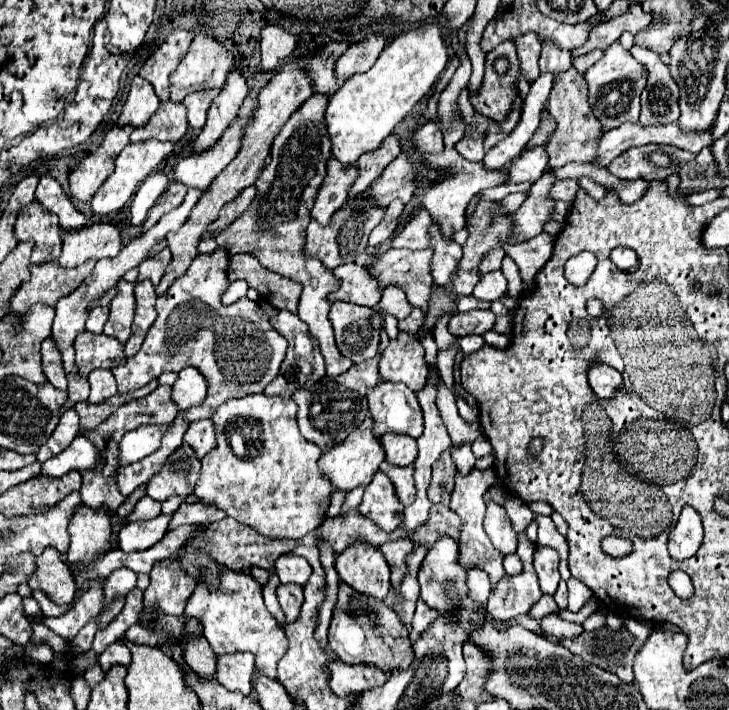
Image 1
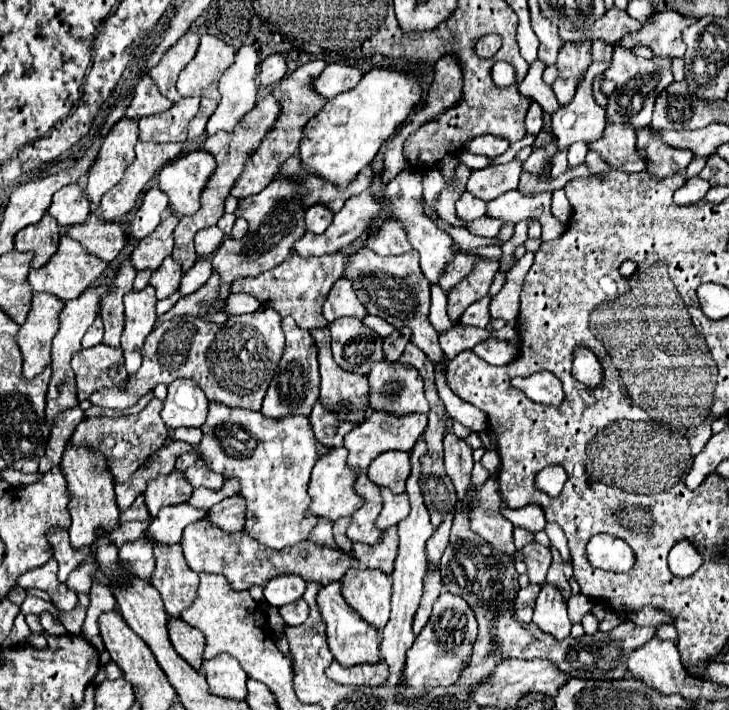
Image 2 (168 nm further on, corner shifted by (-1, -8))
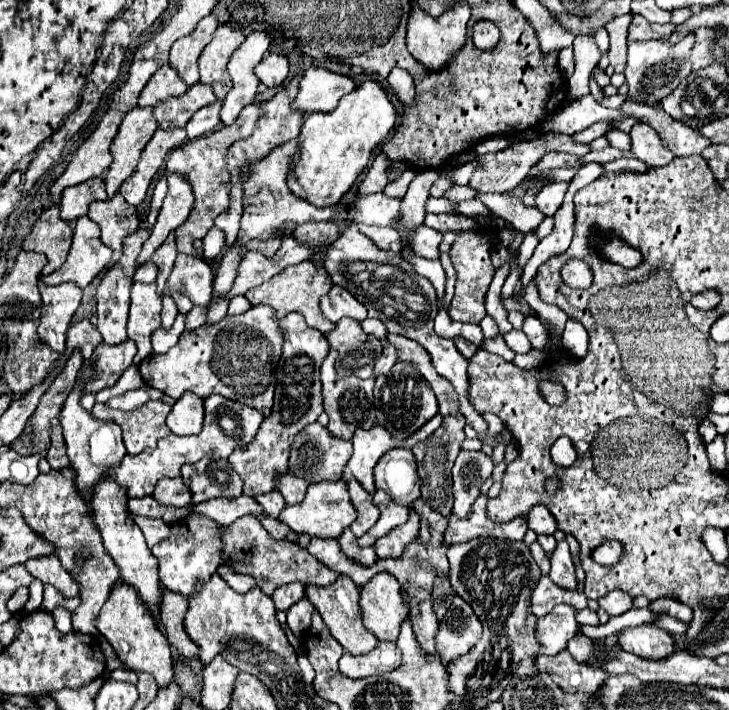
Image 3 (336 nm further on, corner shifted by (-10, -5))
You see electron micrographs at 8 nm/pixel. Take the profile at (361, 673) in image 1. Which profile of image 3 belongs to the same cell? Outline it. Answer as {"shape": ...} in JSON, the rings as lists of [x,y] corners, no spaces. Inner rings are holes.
{"shape":[[[380,641],[376,649],[372,649],[370,653],[364,655],[344,653],[340,659],[340,673],[350,679],[360,679],[394,671],[398,669],[398,665],[400,665],[400,649],[394,643]]]}

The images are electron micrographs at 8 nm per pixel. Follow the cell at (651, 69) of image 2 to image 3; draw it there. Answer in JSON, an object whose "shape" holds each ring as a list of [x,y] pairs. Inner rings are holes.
{"shape":[[[690,33],[684,41],[680,43],[670,43],[670,41],[630,41],[628,43],[628,63],[624,69],[626,83],[630,87],[628,91],[628,101],[636,103],[658,103],[666,95],[670,95],[678,83],[682,83],[690,71],[690,49],[696,43],[696,35]]]}

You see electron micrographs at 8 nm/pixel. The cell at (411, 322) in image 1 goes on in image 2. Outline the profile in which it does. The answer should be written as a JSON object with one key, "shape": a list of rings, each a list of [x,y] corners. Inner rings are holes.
{"shape":[[[407,326],[395,330],[393,334],[389,334],[389,336],[385,338],[385,344],[383,344],[383,348],[385,348],[385,358],[397,362],[409,340],[411,340],[411,330],[409,330]]]}

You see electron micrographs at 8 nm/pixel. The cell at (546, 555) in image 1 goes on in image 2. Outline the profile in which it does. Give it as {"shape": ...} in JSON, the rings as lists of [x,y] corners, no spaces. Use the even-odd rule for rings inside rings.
{"shape":[[[543,584],[541,594],[537,598],[533,622],[543,628],[543,632],[555,636],[557,640],[565,640],[571,632],[571,622],[567,618],[567,606],[561,596],[561,590],[553,584]]]}

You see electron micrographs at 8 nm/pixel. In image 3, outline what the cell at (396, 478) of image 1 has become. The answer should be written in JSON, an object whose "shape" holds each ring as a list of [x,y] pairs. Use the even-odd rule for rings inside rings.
{"shape":[[[376,491],[374,495],[374,505],[378,507],[380,511],[380,519],[376,521],[376,525],[358,539],[358,545],[360,547],[370,547],[374,545],[376,539],[384,537],[386,533],[390,533],[396,525],[402,525],[406,523],[406,517],[410,513],[410,507],[402,507],[402,505],[396,505],[394,501],[390,501],[390,495],[382,493],[382,491]]]}

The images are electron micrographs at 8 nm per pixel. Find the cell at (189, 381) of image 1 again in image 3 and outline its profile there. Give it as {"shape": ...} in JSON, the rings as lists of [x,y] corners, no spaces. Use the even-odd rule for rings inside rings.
{"shape":[[[188,393],[186,397],[176,401],[166,419],[166,425],[174,435],[196,435],[202,431],[202,417],[204,417],[202,399]]]}

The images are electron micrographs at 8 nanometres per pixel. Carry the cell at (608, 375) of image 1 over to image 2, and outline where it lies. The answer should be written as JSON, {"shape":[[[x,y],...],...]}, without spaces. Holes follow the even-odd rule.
{"shape":[[[579,348],[575,350],[575,360],[573,360],[573,376],[583,382],[587,388],[597,388],[603,382],[603,370],[597,360],[597,356],[587,350]]]}

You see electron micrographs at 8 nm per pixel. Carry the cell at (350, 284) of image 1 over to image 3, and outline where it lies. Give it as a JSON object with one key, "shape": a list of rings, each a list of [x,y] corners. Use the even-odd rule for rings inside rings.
{"shape":[[[332,285],[330,293],[320,299],[320,309],[332,323],[340,321],[342,317],[350,317],[354,321],[366,319],[366,309],[362,309],[362,303],[358,303],[340,285]]]}

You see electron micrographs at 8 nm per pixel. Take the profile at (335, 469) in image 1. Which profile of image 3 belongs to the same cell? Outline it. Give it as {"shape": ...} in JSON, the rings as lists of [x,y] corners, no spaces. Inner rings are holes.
{"shape":[[[320,481],[318,485],[310,485],[308,493],[302,503],[286,507],[278,519],[286,523],[294,533],[308,535],[308,537],[320,537],[320,539],[338,539],[346,527],[352,525],[356,513],[350,505],[350,495],[346,493],[346,483],[340,481]]]}

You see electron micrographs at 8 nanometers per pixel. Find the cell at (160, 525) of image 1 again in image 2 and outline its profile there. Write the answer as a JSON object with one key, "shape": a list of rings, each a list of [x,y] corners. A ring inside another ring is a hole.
{"shape":[[[189,504],[163,508],[155,516],[155,520],[151,522],[145,536],[153,544],[175,544],[181,540],[181,532],[185,530],[185,526],[189,526],[191,522],[203,520],[205,512],[207,510],[199,510],[199,508],[193,508]]]}

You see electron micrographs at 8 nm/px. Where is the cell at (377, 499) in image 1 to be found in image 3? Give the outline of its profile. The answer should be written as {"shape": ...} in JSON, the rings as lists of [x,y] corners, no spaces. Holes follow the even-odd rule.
{"shape":[[[346,477],[346,485],[348,485],[348,493],[350,493],[350,501],[358,513],[356,521],[350,525],[352,533],[356,537],[362,537],[376,521],[378,521],[378,509],[372,503],[372,495],[366,493],[366,489],[362,489],[358,485],[358,481],[354,481],[354,477]]]}

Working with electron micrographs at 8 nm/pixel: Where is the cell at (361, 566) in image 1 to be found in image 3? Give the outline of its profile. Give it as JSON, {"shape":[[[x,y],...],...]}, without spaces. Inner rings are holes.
{"shape":[[[390,573],[374,575],[360,589],[360,605],[366,629],[380,641],[396,643],[400,625],[408,617],[398,581]]]}

